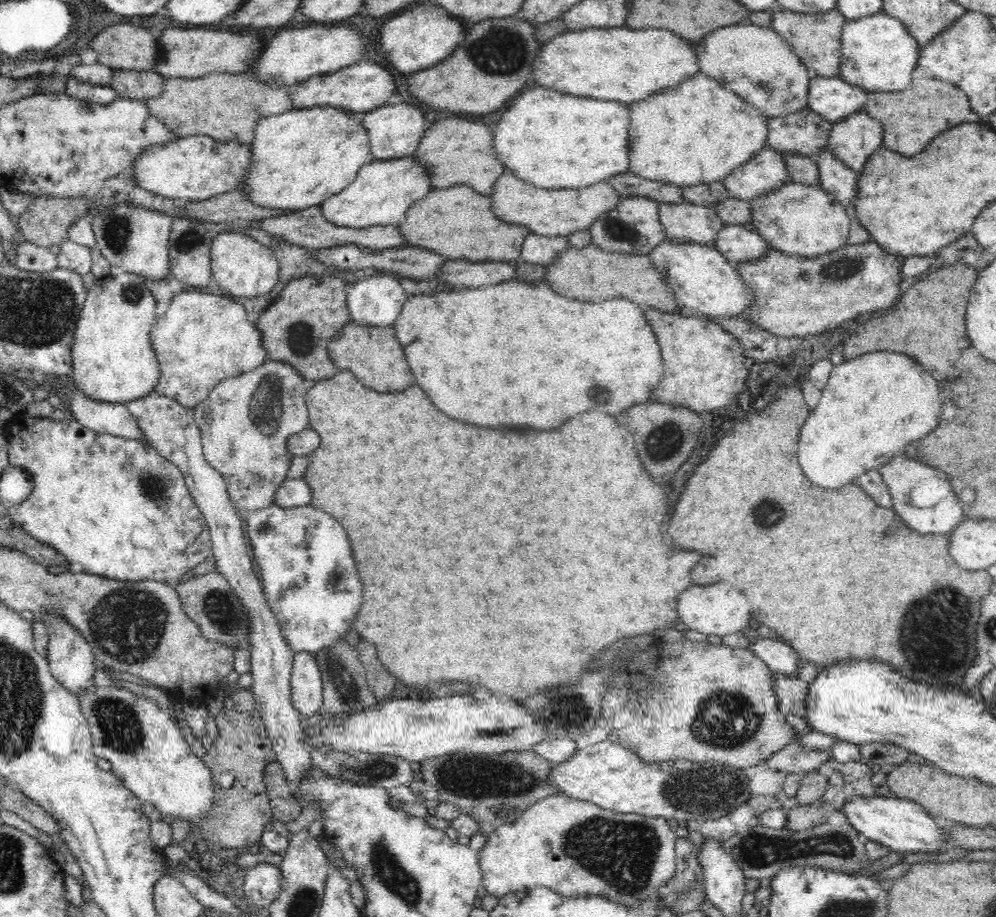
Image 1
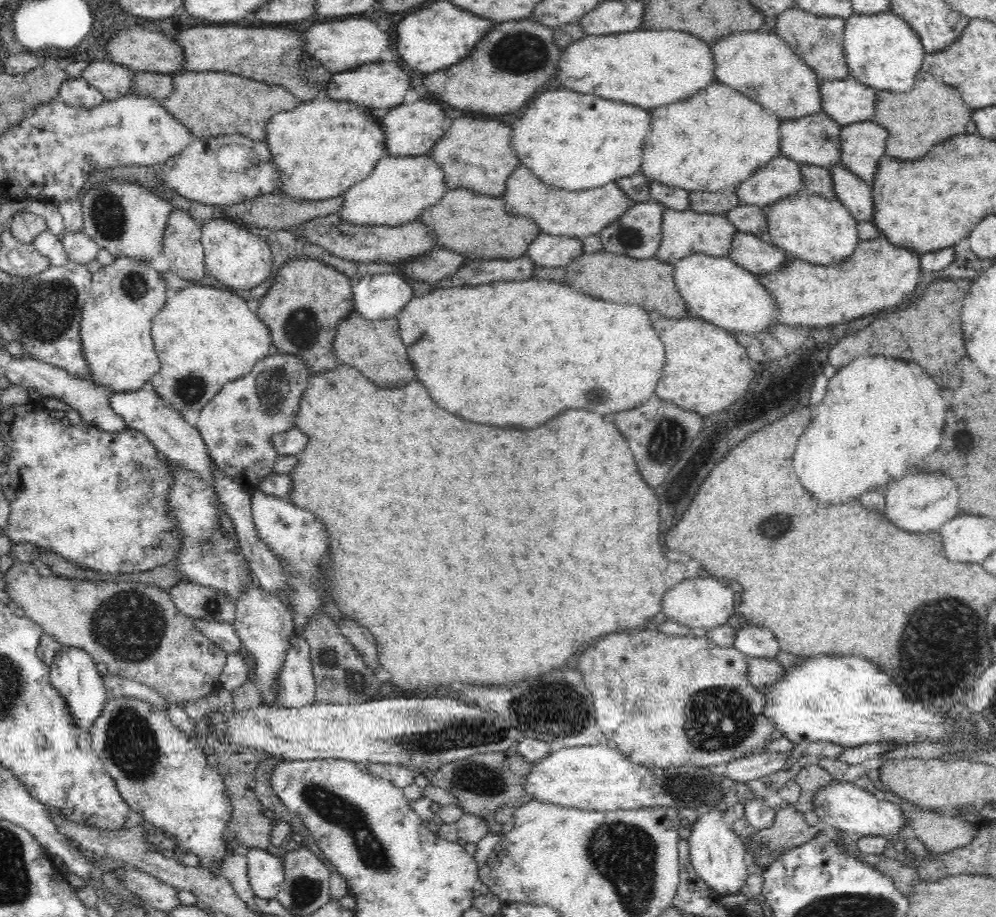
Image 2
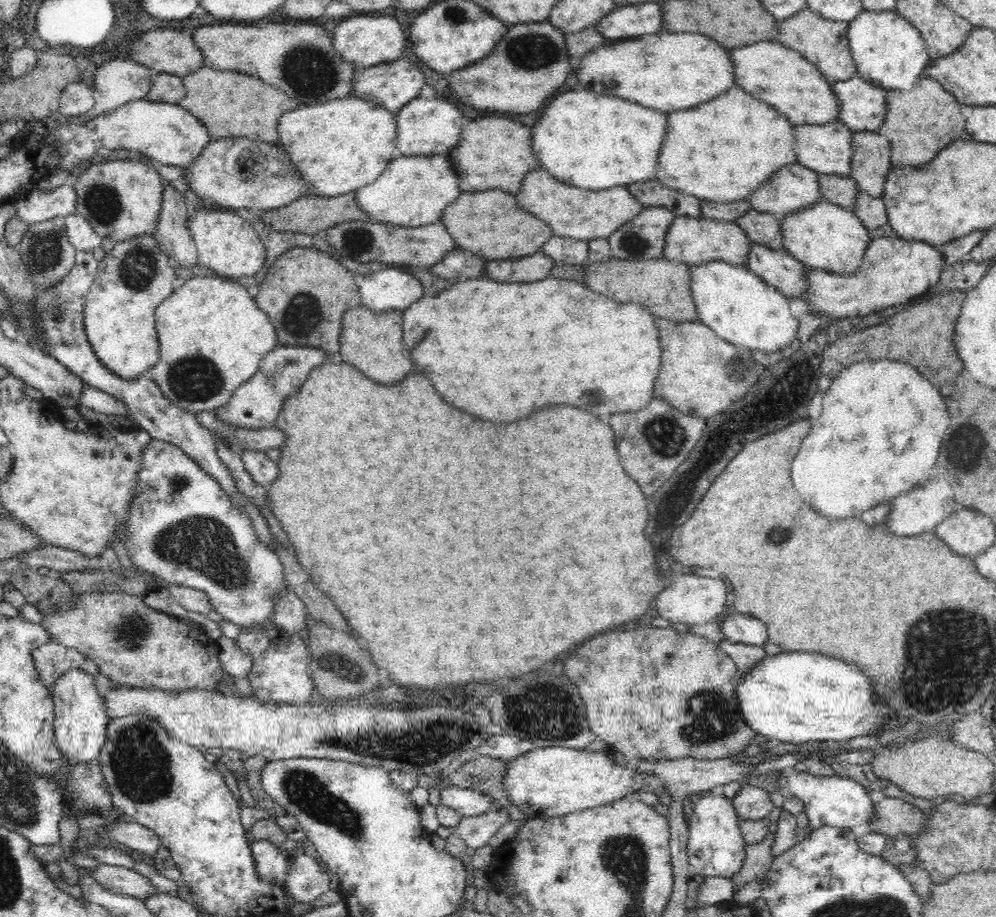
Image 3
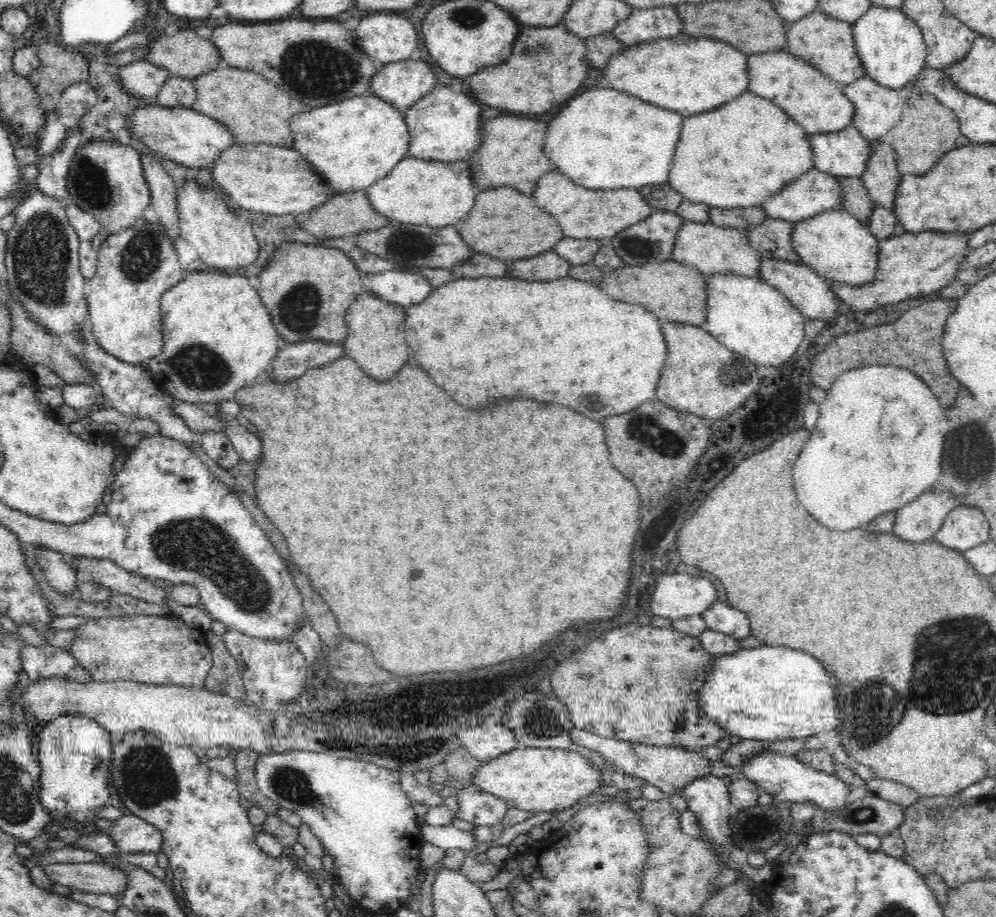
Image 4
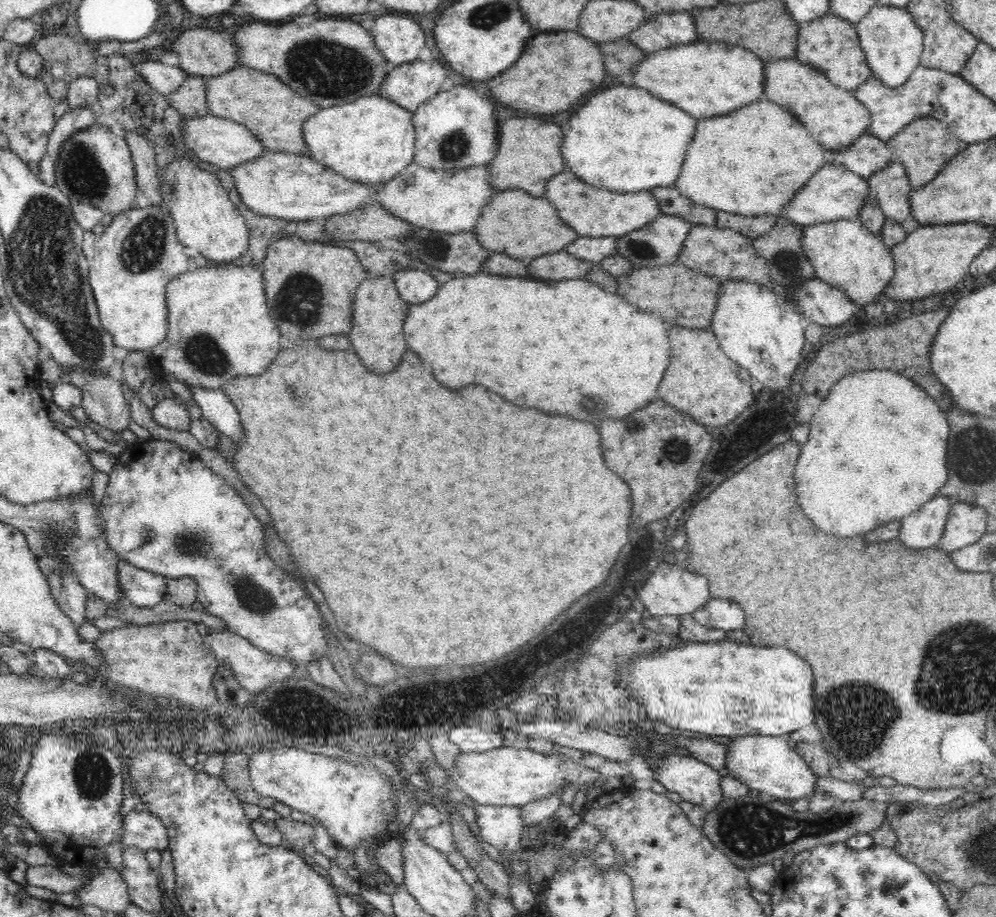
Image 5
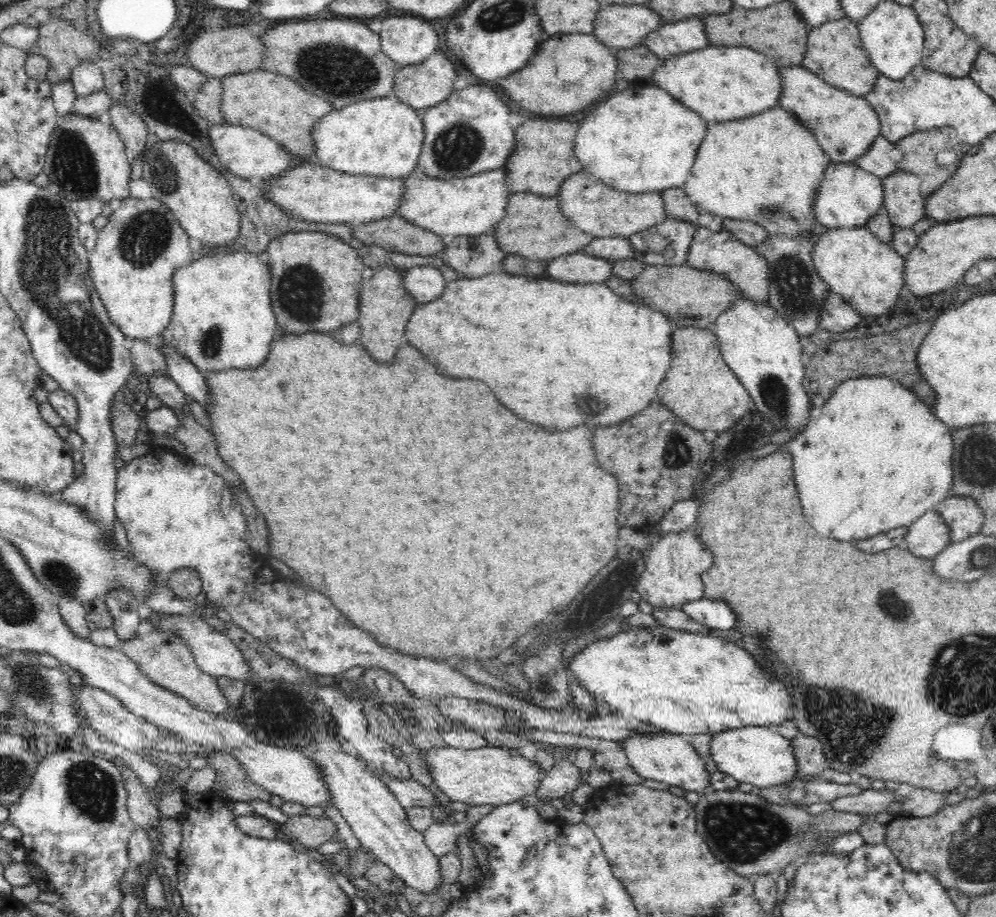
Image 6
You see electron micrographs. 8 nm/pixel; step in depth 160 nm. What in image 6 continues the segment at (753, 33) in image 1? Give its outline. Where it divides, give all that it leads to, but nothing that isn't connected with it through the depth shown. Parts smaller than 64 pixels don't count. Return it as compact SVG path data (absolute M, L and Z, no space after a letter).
M803 65L780 68L782 80L778 106L792 113L820 143L831 162L854 163L880 135L880 121L870 103L845 90L832 86Z

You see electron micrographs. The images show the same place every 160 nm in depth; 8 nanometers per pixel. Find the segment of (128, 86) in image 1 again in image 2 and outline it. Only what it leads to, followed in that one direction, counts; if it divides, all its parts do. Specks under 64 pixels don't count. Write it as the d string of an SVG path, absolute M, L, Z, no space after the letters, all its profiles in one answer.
M135 72L131 78L129 93L136 96L152 97L157 101L165 99L173 89L173 74Z

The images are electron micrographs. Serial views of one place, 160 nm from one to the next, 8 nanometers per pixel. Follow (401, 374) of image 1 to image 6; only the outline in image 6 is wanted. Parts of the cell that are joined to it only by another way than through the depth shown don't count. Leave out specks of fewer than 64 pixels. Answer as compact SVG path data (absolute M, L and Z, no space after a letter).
M381 267L368 272L359 288L360 340L378 364L392 364L405 338L406 325L418 305L403 287L403 273L394 267Z

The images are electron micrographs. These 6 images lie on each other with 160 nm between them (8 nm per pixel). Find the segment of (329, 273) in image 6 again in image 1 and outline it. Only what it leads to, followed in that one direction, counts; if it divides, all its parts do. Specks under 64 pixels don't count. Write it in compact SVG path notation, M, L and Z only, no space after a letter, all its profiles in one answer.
M328 274L324 279L292 279L280 296L260 314L256 328L261 336L267 359L284 362L296 369L308 392L318 381L332 378L339 369L328 355L329 342L351 318L346 304L345 282Z

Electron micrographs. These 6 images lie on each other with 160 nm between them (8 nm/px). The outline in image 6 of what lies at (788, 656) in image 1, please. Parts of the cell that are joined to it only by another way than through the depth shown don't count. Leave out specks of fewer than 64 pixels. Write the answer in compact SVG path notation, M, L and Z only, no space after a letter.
M702 598L688 602L682 610L696 622L708 625L711 630L732 630L738 624L736 612L722 600Z

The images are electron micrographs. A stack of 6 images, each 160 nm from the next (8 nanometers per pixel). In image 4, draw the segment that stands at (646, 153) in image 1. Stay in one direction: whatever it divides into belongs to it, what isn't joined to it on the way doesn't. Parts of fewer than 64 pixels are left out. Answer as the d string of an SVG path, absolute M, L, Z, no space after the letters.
M746 90L719 107L682 120L682 132L670 164L668 182L674 190L694 202L722 208L742 208L761 205L762 200L776 194L812 166L809 134L777 104Z

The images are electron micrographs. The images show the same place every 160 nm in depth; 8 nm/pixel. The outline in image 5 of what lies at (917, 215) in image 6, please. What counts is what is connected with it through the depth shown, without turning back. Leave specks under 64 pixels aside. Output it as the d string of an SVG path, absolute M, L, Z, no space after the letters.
M888 162L866 181L869 183L869 190L874 191L878 197L878 206L881 206L886 218L901 224L910 217L907 198L911 186L902 163Z

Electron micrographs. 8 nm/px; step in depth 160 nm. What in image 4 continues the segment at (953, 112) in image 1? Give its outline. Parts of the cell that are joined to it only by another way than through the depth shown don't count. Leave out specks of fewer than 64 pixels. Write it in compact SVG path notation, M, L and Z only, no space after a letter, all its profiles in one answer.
M918 89L910 90L901 117L894 123L893 128L884 134L884 139L893 146L894 154L897 156L897 169L902 175L921 175L929 171L946 150L958 146L958 138L960 138L960 122L958 118L954 118L952 110L942 102L938 102L934 94Z

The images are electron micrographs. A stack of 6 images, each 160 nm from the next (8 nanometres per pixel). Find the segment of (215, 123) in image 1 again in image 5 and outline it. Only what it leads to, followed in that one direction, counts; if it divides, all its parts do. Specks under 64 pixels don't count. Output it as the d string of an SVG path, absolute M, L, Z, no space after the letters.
M234 67L215 77L205 77L207 114L232 119L244 125L260 141L266 151L306 152L302 123L318 112L318 106L306 98L300 98L286 84L270 74L262 74L251 68Z

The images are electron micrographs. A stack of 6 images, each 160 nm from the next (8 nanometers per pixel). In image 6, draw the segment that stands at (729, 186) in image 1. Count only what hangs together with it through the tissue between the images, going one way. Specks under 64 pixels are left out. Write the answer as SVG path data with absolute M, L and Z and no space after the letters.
M831 162L822 175L821 181L815 190L811 202L811 217L818 223L818 228L834 229L847 227L867 226L868 220L878 212L883 204L882 180L873 174L867 173L854 163Z

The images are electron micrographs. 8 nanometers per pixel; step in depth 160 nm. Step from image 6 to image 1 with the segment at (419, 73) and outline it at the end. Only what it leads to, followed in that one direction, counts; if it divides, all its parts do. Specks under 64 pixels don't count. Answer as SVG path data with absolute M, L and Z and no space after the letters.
M362 60L358 64L346 66L342 70L335 70L331 73L314 75L300 84L294 84L288 88L291 108L294 110L316 109L316 108L338 108L346 112L368 112L379 107L386 96L394 92L395 82L392 76L378 64L372 64L368 60Z

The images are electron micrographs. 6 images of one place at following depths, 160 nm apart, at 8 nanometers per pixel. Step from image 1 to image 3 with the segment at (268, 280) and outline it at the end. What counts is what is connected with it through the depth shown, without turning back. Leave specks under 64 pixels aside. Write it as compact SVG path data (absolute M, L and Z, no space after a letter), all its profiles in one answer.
M204 204L189 220L189 228L197 245L198 264L214 270L217 277L230 280L242 276L254 277L264 268L266 248L258 236L258 229L255 224L244 221L242 216L235 215L230 210L224 212Z

